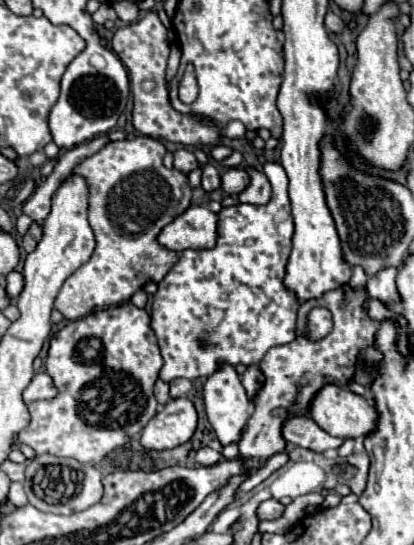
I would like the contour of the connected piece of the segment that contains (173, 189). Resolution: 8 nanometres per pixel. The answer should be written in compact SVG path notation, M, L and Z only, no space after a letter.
M137 136L135 140L121 140L105 144L97 154L85 158L73 168L71 174L83 176L89 188L89 224L95 234L95 252L89 262L77 268L63 284L55 298L55 308L63 314L65 320L79 320L93 310L119 306L131 300L131 296L141 290L147 282L161 282L165 274L179 260L177 252L169 252L157 242L161 230L181 216L191 206L191 186L183 172L163 166L165 146L157 138Z

